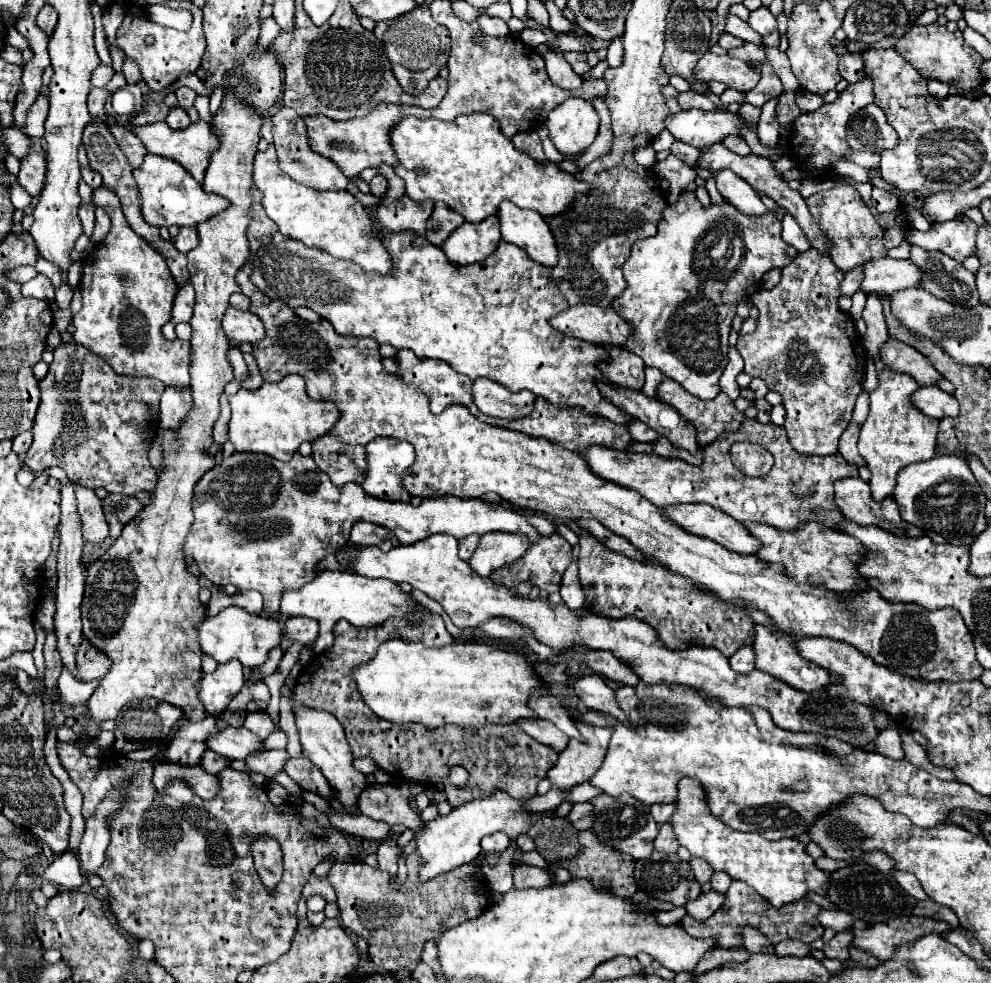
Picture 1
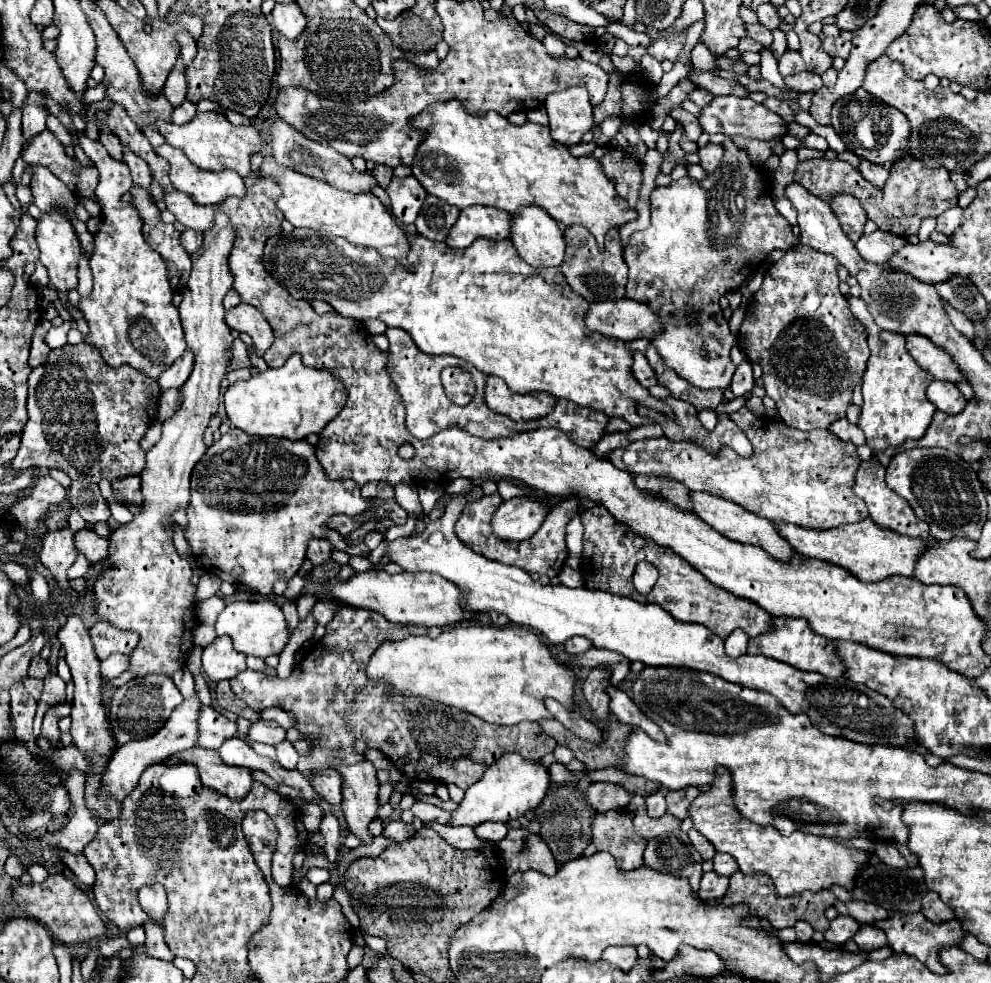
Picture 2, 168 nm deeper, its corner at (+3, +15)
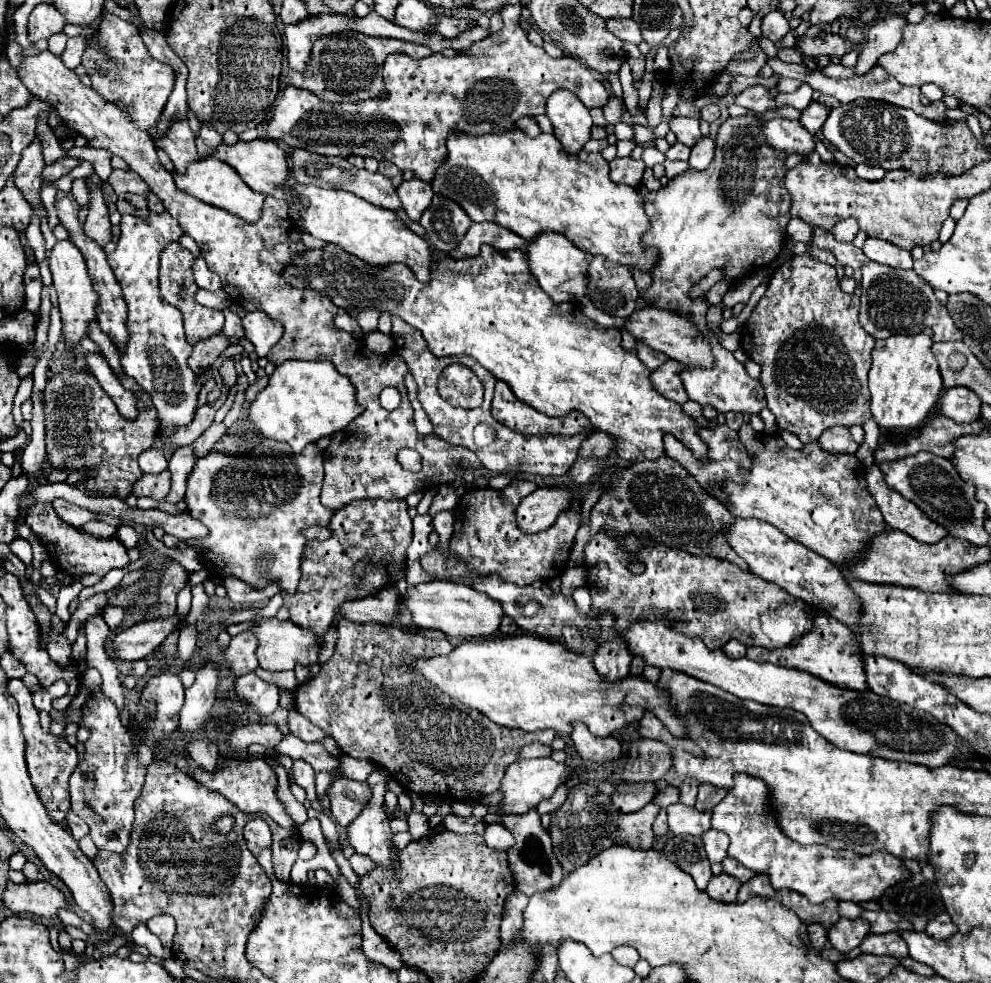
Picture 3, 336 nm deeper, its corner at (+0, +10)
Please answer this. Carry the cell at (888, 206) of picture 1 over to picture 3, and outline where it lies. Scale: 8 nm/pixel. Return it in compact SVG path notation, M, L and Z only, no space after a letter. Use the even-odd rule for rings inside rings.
M857 165L855 171L857 171L857 175L859 175L861 179L865 179L865 181L881 181L883 175L885 175L885 171L879 169L877 165Z

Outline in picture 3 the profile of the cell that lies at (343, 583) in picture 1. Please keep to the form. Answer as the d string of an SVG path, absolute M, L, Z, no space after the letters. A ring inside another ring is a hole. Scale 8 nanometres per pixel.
M431 581L419 583L417 587L409 587L409 597L401 599L411 613L413 621L419 629L439 629L447 637L461 639L481 639L493 637L499 631L499 623L503 617L503 609L499 601L491 599L485 593L475 591L473 587L459 585L453 581Z

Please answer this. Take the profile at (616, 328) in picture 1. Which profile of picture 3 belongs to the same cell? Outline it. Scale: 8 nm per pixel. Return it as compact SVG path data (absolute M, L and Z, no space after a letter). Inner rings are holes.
M657 307L637 309L625 323L625 329L635 339L647 343L655 351L665 353L669 359L675 359L689 367L713 367L713 353L709 347L709 339L705 335L699 335L695 325L691 325L691 321L683 319L677 313L669 313L667 309L657 309Z

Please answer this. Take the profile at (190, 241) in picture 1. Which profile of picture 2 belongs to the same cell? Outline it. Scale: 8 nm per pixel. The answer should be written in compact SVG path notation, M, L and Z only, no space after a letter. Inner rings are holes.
M186 228L186 230L182 232L182 236L180 236L180 242L182 242L182 246L186 248L186 252L192 254L192 252L196 252L198 246L202 244L202 232L196 232L196 230L192 230L192 228Z

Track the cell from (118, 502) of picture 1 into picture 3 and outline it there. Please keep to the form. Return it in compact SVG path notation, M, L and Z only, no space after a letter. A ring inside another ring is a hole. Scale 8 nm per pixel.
M165 469L163 473L149 473L149 475L143 475L135 485L133 485L133 495L137 497L151 497L151 499L165 499L167 493L171 489L171 473L169 469Z

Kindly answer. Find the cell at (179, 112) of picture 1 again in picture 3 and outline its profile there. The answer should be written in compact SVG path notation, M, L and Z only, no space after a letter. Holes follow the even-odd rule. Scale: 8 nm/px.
M203 123L201 125L201 131L199 131L199 137L195 141L197 141L199 155L201 157L207 157L207 153L211 153L211 149L217 149L223 139L221 139L221 135L215 129L211 129L209 125Z

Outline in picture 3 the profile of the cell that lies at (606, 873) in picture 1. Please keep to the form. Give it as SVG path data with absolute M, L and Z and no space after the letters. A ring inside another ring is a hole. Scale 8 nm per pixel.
M655 803L645 805L643 809L621 815L619 819L619 831L611 837L613 841L625 841L633 849L649 849L653 847L653 821L659 813L659 807Z

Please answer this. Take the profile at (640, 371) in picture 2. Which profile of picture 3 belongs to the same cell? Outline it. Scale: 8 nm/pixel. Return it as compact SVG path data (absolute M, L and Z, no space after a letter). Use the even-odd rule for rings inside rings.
M667 361L663 367L659 367L657 371L651 373L651 381L653 387L667 399L683 405L687 401L687 393L683 389L681 377L679 373L685 371L685 365L677 363L677 361Z

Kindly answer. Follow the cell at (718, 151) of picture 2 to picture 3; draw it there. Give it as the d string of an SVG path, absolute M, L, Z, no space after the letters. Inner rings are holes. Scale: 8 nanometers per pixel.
M701 137L693 147L691 147L691 157L689 157L689 167L691 169L707 169L709 163L713 161L715 153L715 143L711 137Z

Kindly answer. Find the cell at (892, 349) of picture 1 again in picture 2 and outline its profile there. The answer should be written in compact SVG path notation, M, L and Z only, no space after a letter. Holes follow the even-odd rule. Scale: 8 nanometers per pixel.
M908 334L906 336L906 348L908 348L910 356L916 360L916 364L922 370L930 372L934 378L946 380L946 382L964 380L964 376L960 374L958 366L952 362L952 358L948 358L948 354L944 350L936 348L926 336Z

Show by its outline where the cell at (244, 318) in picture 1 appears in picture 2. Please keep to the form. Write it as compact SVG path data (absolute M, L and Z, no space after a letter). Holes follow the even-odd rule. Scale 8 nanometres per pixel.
M242 302L236 308L228 310L226 324L238 332L248 332L248 336L252 336L252 340L254 340L258 356L262 356L274 340L268 320L264 320L264 316L250 304Z

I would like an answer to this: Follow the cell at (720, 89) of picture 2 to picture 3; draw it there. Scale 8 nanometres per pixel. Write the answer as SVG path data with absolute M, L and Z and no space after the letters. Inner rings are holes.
M753 85L753 87L747 87L743 93L737 95L737 105L745 107L745 109L751 109L751 111L771 111L771 109L777 109L775 105L775 97L761 85Z

